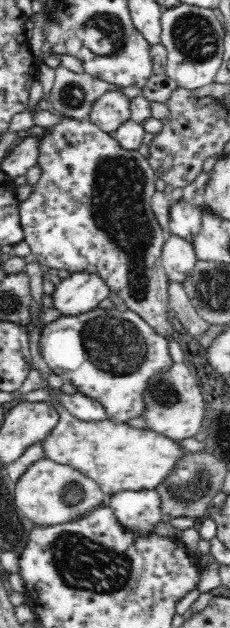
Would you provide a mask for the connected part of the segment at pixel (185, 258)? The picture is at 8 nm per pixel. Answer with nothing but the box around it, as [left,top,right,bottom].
[161,235,196,282]

